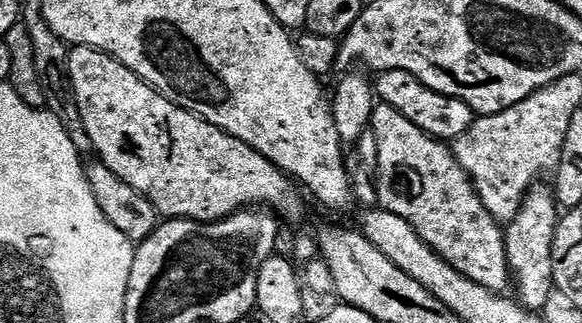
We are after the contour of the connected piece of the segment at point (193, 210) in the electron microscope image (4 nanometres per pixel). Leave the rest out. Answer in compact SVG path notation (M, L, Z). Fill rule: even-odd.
M72 47L69 51L69 78L81 118L85 118L85 130L89 130L94 155L99 155L96 157L109 166L121 182L149 198L160 217L214 222L256 206L274 210L284 221L295 220L302 214L300 189L287 173L253 150L253 146L245 146L245 142L233 138L208 120L202 120L200 116L169 102L169 98L150 88L117 58L96 48Z

